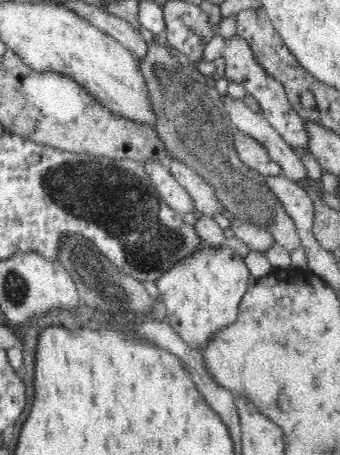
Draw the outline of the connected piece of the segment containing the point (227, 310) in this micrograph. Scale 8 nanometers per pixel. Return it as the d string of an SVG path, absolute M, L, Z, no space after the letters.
M198 246L192 253L178 261L155 281L166 307L167 319L175 332L194 350L200 350L218 329L231 325L237 317L241 296L248 290L253 278L244 259L234 254L230 246Z

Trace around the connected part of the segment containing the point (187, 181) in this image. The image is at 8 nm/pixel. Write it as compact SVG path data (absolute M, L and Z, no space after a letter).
M172 157L165 164L168 166L172 176L194 200L197 206L196 212L200 211L202 215L213 217L214 214L221 214L225 210L225 207L216 197L216 193L214 193L214 187L204 181L193 167L184 162L184 160Z

